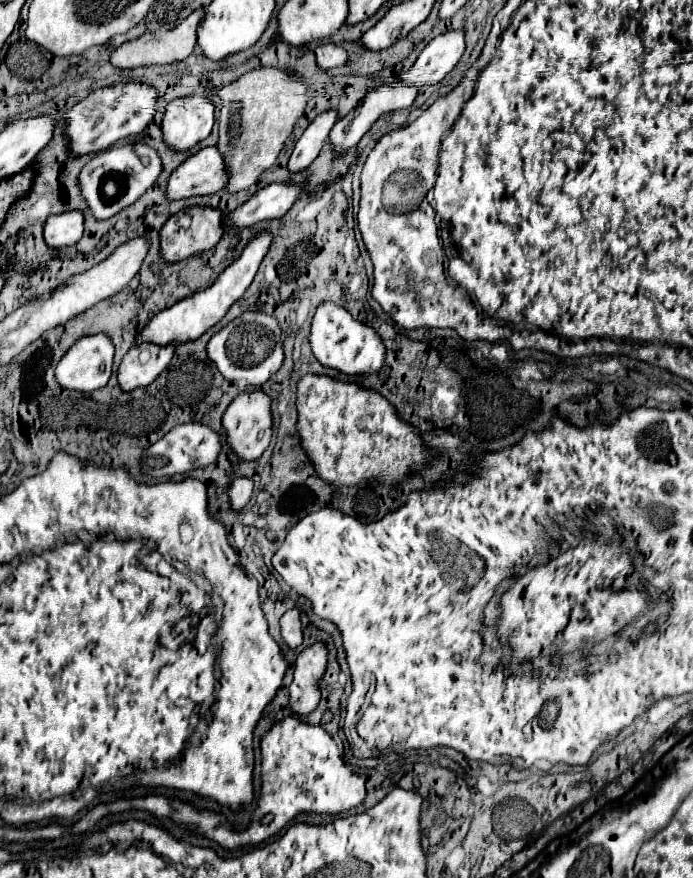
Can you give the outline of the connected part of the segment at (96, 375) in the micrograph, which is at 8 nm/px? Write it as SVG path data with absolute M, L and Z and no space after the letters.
M106 335L80 337L60 359L56 381L60 387L78 393L102 389L112 373L114 345Z

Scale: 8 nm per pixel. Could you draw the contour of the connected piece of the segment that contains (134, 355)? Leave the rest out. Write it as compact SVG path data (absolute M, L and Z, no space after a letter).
M142 343L132 347L118 367L118 387L122 393L144 389L168 367L174 347L158 347Z

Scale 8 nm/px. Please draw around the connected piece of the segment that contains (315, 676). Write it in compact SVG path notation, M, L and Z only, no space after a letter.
M312 645L298 655L294 681L290 685L290 707L296 713L310 713L320 703L318 681L326 671L328 651L322 645Z

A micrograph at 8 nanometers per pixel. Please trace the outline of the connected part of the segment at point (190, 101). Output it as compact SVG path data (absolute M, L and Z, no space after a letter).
M180 97L168 103L162 133L176 151L188 151L204 141L214 125L214 105L206 97Z

